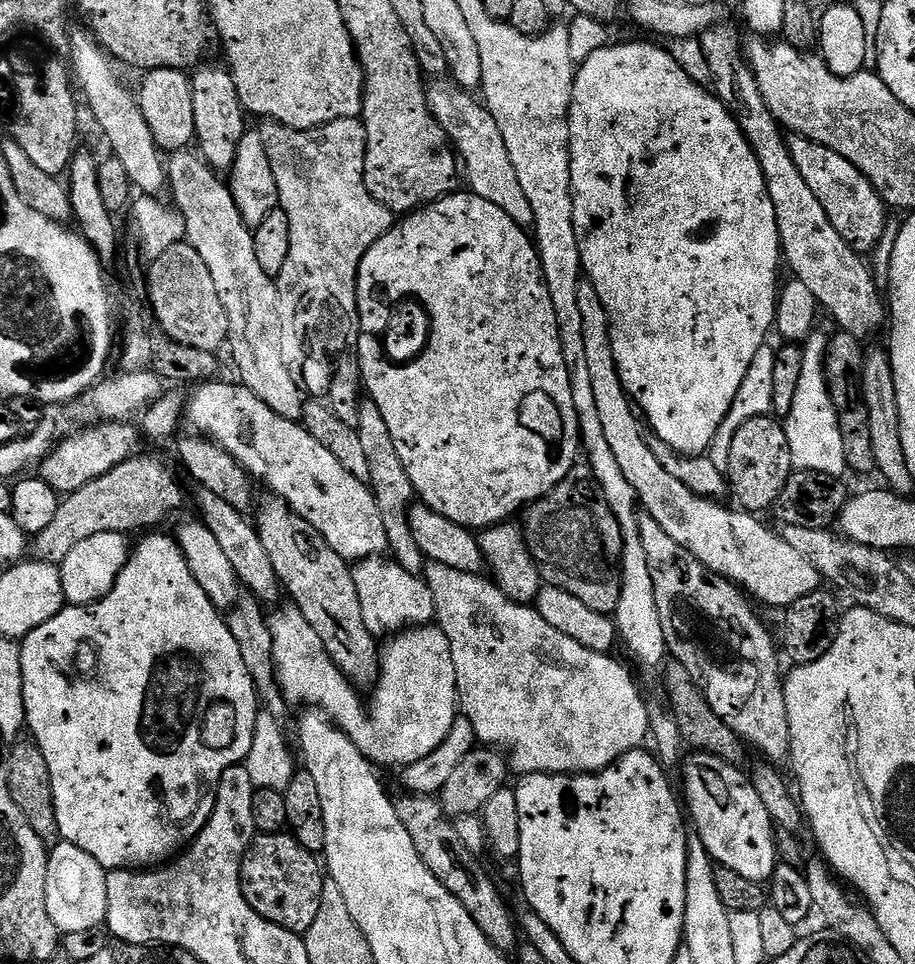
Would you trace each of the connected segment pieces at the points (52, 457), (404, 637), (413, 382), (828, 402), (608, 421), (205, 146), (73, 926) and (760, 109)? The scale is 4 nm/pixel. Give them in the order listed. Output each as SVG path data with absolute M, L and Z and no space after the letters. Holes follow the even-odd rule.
M109 420L107 422L96 422L91 426L81 428L84 429L81 432L74 433L73 436L71 434L65 435L38 465L39 479L47 482L55 492L67 494L86 486L86 482L94 482L94 478L102 478L102 474L114 470L114 466L126 462L137 451L136 432L138 436L138 428L137 425L135 428L132 422Z
M295 606L287 607L277 607L273 616L271 613L268 629L272 635L276 681L289 705L308 704L304 706L326 713L376 766L407 766L434 754L442 746L458 715L458 697L450 642L439 626L408 626L383 641L379 649L380 674L374 685L376 693L367 712L356 693L357 685L338 670L314 626L302 618Z
M457 190L433 204L425 204L415 212L407 213L401 222L393 223L392 229L362 258L358 278L356 279L356 315L360 337L356 340L355 363L358 365L358 376L367 399L372 400L378 410L382 410L382 419L390 429L390 438L394 441L394 450L398 450L398 458L402 458L402 466L406 466L406 474L412 483L412 491L419 503L430 510L442 514L442 518L450 518L458 526L469 530L483 530L494 524L505 523L516 511L523 509L533 500L553 492L567 478L572 468L577 467L576 451L581 451L580 419L574 410L574 394L570 394L570 374L562 354L562 342L558 334L558 318L554 314L554 302L550 302L550 290L544 281L544 273L540 270L540 255L536 253L533 237L525 229L506 214L494 202L486 202L486 198L478 198L468 190ZM400 292L416 292L416 296L424 296L424 304L432 308L432 320L436 320L436 332L432 332L432 348L428 348L424 360L420 364L412 364L412 368L388 368L384 360L380 360L380 348L376 348L376 332L384 328L384 312L391 300L396 300Z
M813 331L812 335L803 341L802 374L799 375L798 390L795 391L793 405L783 425L786 438L790 442L793 469L822 471L823 474L843 477L848 463L842 450L842 430L838 426L838 414L834 410L828 379L824 373L830 336L827 331L825 333L820 331Z
M587 278L581 279L578 286L578 306L582 314L586 362L602 431L606 433L606 442L614 458L618 458L618 467L622 474L626 474L626 482L634 486L639 507L650 513L654 522L658 522L658 526L662 526L662 530L666 530L666 534L670 534L678 546L690 550L711 572L743 588L758 602L760 600L770 606L787 608L800 598L821 589L820 572L794 546L790 546L783 535L772 532L753 513L736 508L732 510L717 501L694 494L682 486L682 482L678 482L678 478L674 478L666 466L662 466L657 449L652 449L644 437L641 417L634 407L633 397L622 386L622 378L614 362L606 306L602 306L598 290L594 290Z
M201 63L199 67L191 73L192 82L192 102L194 104L194 126L196 127L195 143L200 144L198 147L199 155L212 168L213 172L217 174L228 174L232 171L234 164L234 154L238 152L238 142L242 142L246 125L246 113L244 107L240 104L238 98L238 90L234 86L234 78L227 67L216 64Z
M60 842L48 853L48 873L46 874L46 910L50 914L50 922L63 934L74 930L90 930L99 928L106 921L106 882L108 872L86 850L76 844Z
M718 22L706 29L703 36L699 37L698 44L704 51L704 60L712 75L714 94L740 123L744 137L762 166L768 197L770 202L774 202L774 218L778 222L783 263L787 271L788 268L792 271L791 275L795 279L806 282L821 309L836 319L835 327L839 331L854 334L854 338L868 342L886 324L886 304L882 299L882 291L875 284L869 261L855 248L851 248L842 234L834 230L834 226L830 226L830 218L826 218L822 202L814 198L798 166L794 166L794 158L790 158L785 129L768 109L762 98L762 90L758 90L756 75L748 64L745 45L742 40L740 44L739 34L724 23Z

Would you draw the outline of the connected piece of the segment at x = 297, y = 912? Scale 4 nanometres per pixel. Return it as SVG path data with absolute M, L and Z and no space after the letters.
M278 832L257 835L240 868L244 897L252 909L272 924L297 934L303 934L310 926L314 926L314 918L318 918L318 906L322 902L325 879L321 861L314 853L302 847L295 836Z

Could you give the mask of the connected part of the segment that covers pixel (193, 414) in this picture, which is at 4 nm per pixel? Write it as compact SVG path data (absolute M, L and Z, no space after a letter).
M204 382L191 397L186 400L186 420L193 424L197 433L203 434L207 439L216 443L230 453L234 459L243 466L248 475L265 484L269 493L283 498L290 507L297 512L318 534L330 542L334 554L343 560L355 562L364 560L367 556L384 556L388 552L388 539L386 526L382 526L382 514L376 505L376 499L371 487L365 481L354 478L318 438L314 438L304 429L303 423L282 418L282 414L274 414L258 394L251 392L239 382L233 384L216 384L217 382Z

